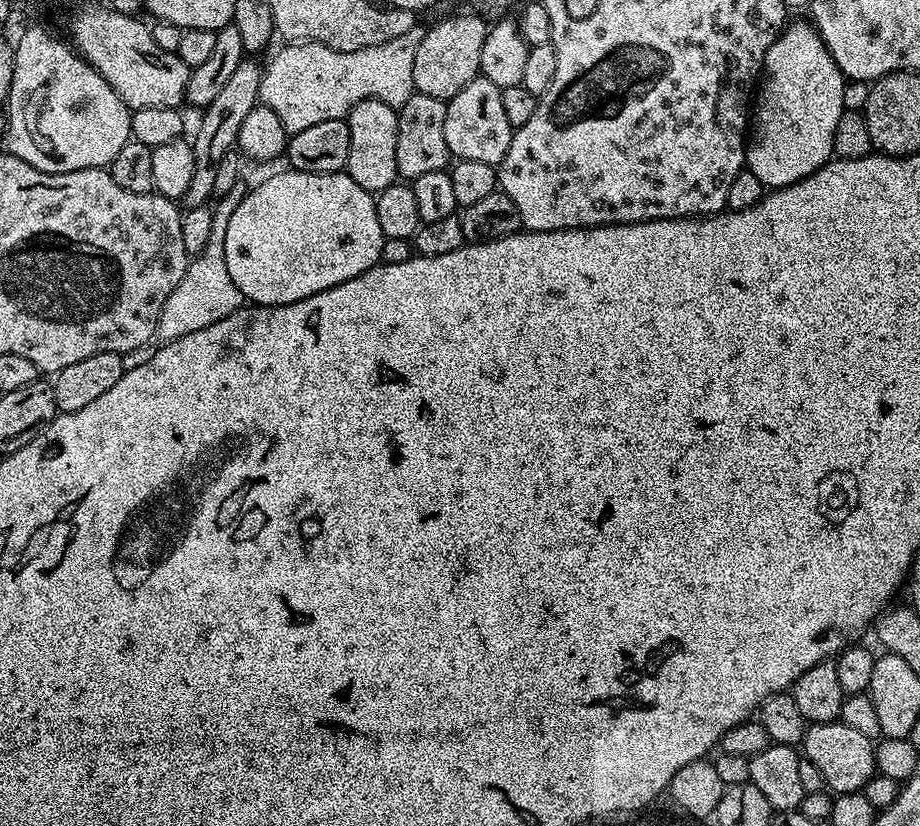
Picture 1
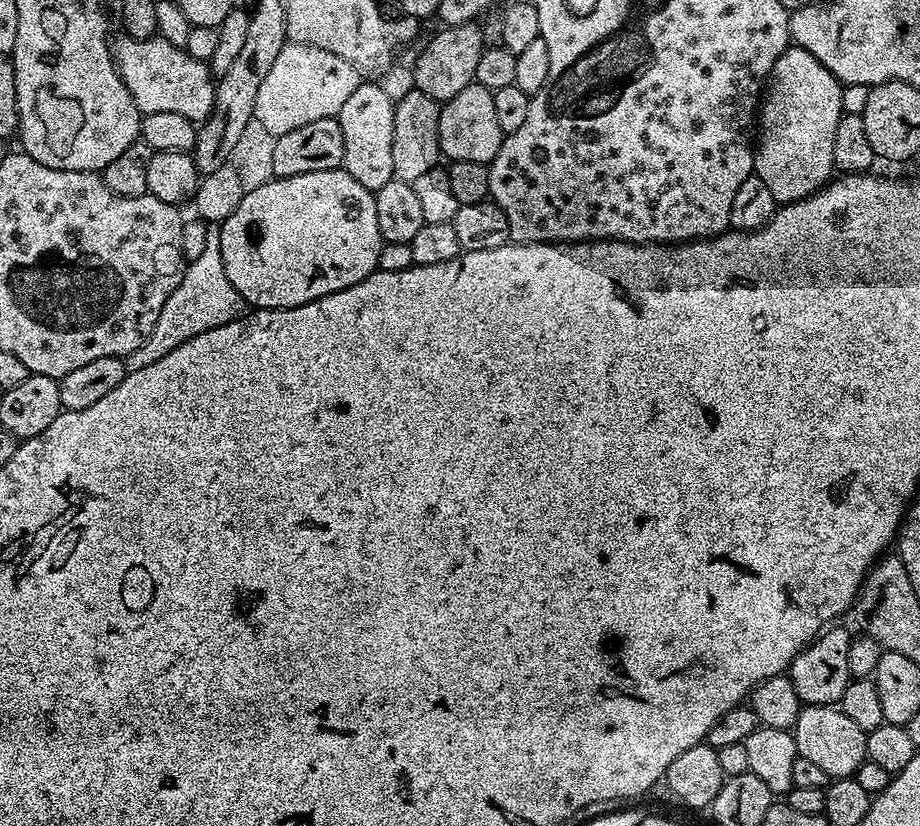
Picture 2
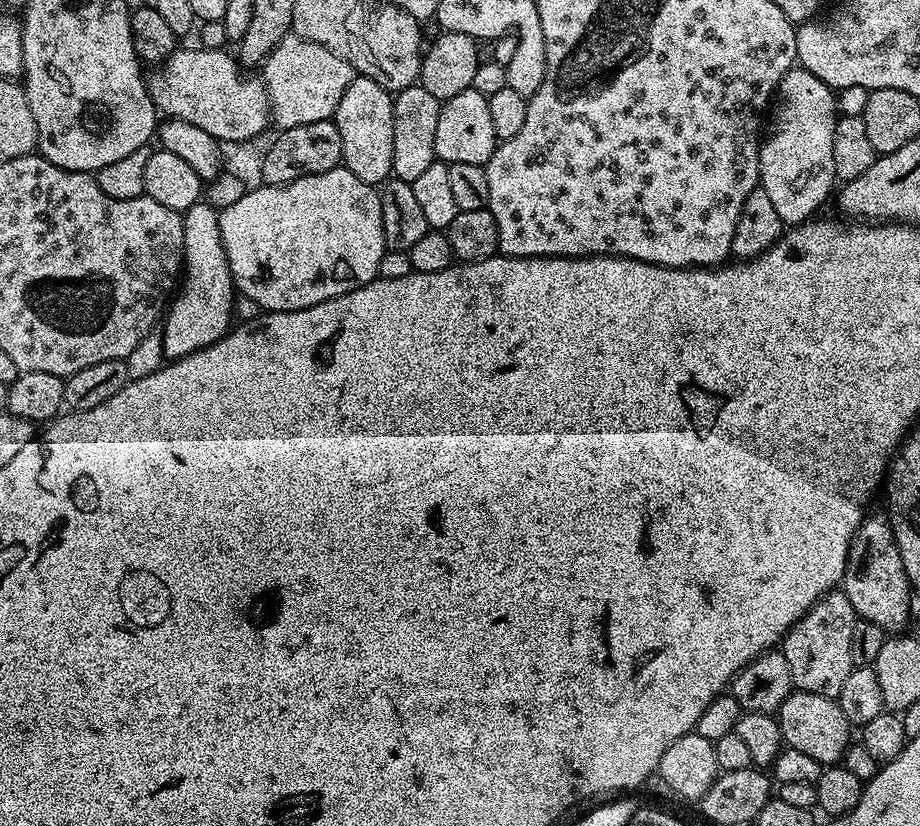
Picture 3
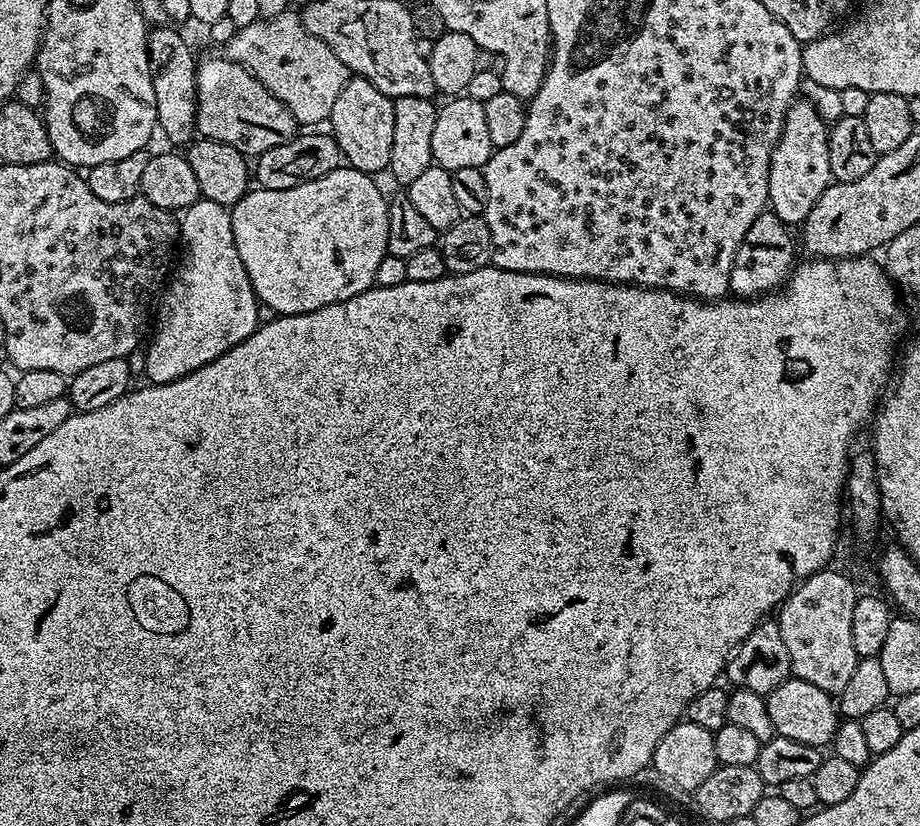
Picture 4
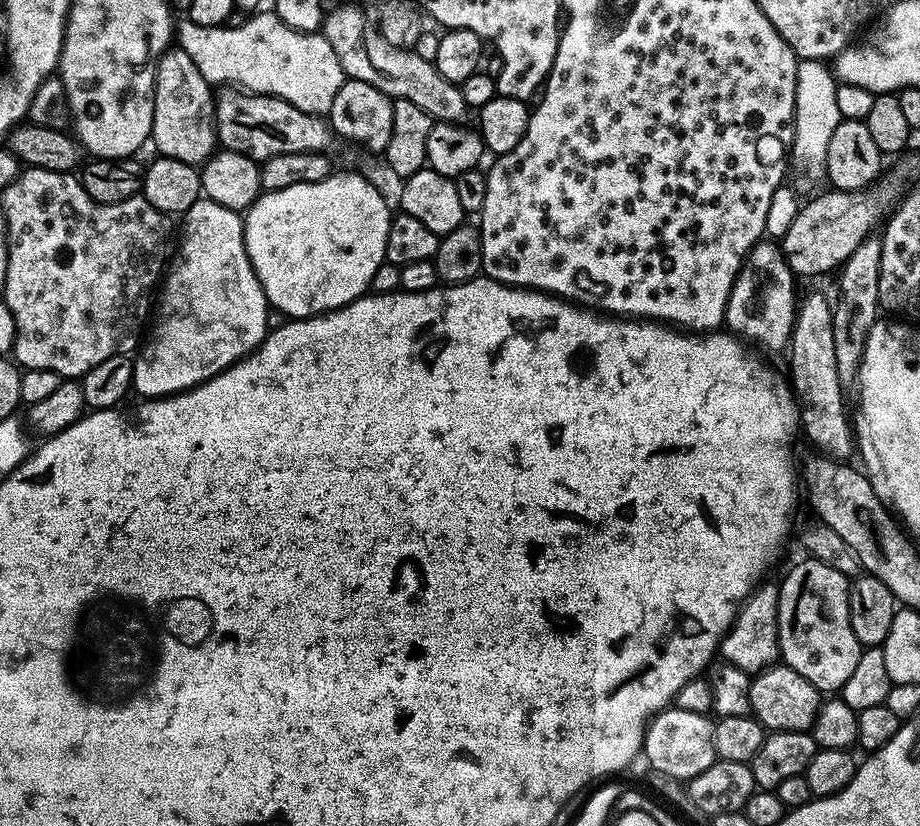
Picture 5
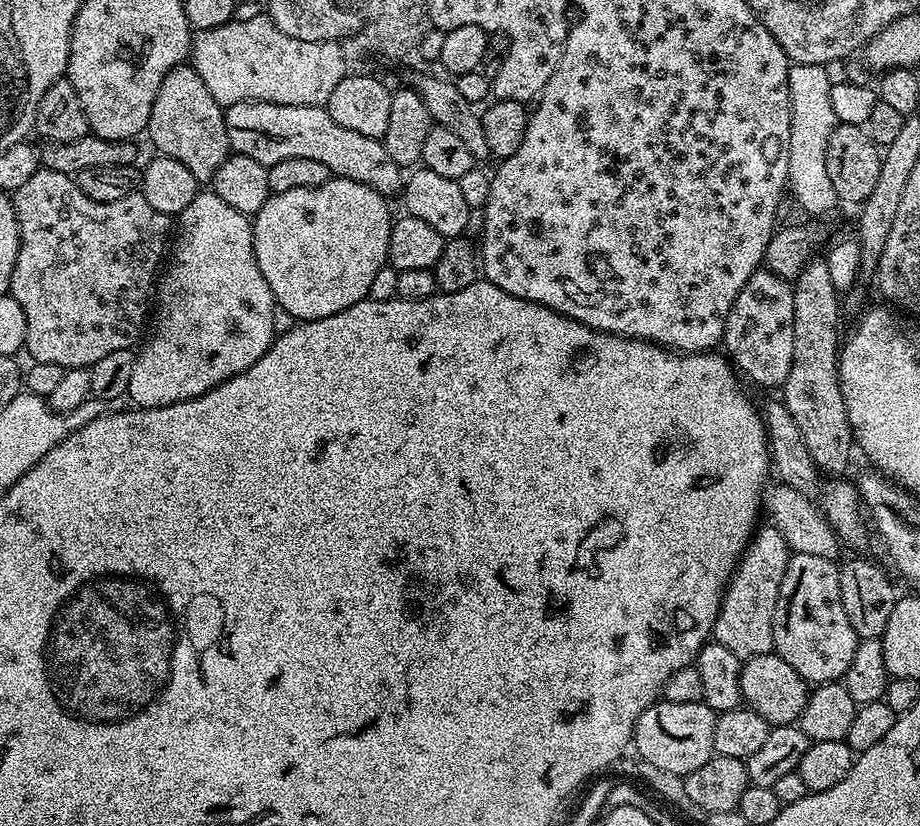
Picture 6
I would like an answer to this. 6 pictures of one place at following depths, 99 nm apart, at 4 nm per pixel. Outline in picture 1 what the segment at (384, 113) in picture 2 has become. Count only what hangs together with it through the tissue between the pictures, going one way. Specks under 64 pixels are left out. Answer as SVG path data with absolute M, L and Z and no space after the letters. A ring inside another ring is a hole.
M381 100L358 102L347 114L350 130L350 158L346 169L348 176L373 194L397 183L398 177L398 118L397 109L386 106Z

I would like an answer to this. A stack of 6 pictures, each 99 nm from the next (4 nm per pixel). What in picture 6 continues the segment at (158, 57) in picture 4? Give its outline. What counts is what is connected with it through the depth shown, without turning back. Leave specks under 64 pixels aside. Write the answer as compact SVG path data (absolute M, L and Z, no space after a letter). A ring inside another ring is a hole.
M188 62L171 68L162 80L162 86L158 86L146 136L152 139L159 155L182 162L198 182L211 182L218 166L222 166L230 154L224 108L213 98L210 90L206 90L206 82L202 82L196 69Z

